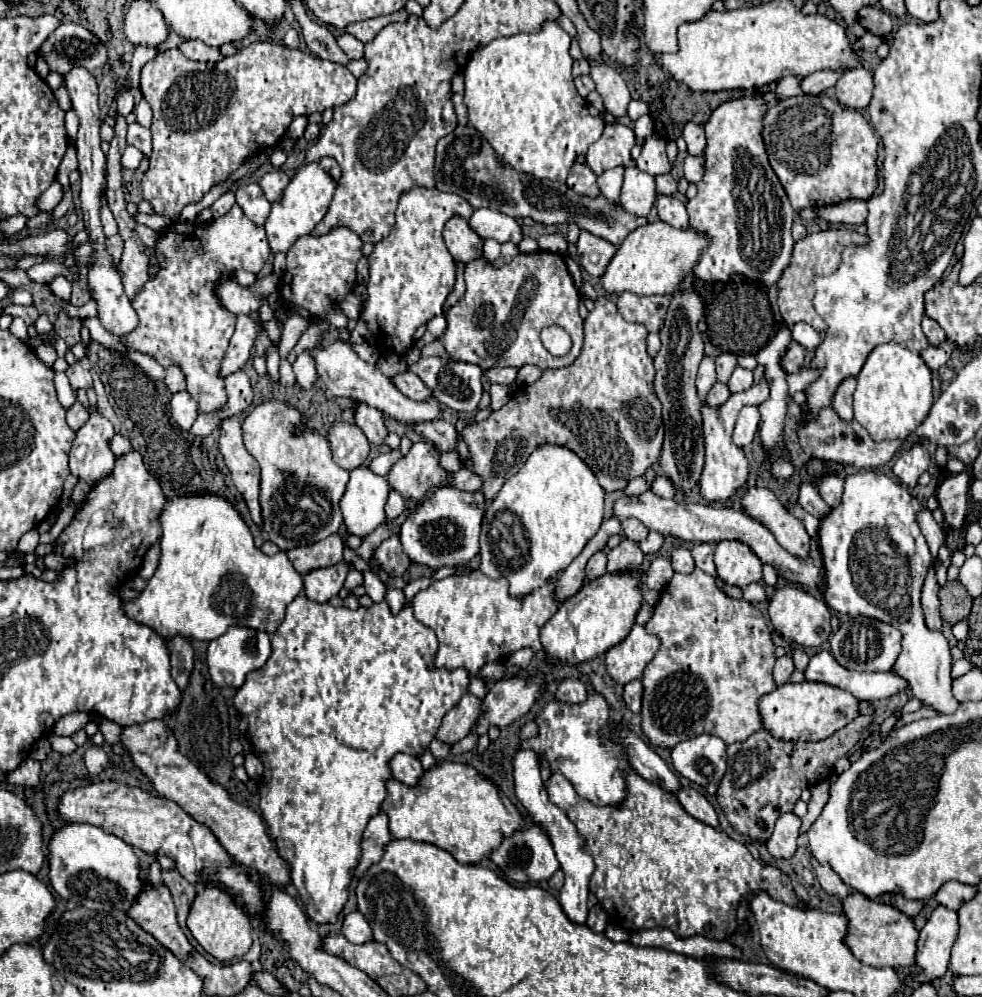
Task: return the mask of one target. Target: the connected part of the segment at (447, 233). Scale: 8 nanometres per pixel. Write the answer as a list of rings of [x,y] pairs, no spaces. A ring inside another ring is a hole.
[[[452,217],[444,227],[444,241],[458,263],[470,263],[482,257],[482,239],[462,217]]]

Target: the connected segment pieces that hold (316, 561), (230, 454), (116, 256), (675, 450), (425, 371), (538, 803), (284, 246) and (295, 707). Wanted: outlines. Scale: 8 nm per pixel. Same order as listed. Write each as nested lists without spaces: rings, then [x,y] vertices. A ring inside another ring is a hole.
[[[330,535],[330,537],[326,537],[318,543],[290,549],[288,559],[292,561],[294,569],[300,575],[306,575],[314,569],[322,569],[322,567],[330,567],[330,565],[340,563],[342,553],[344,553],[342,537],[340,535]]]
[[[238,417],[224,419],[220,435],[220,453],[224,457],[226,467],[230,469],[234,487],[242,493],[248,511],[252,515],[252,521],[262,527],[262,509],[260,509],[260,467],[256,459],[246,451],[242,443],[242,427]]]
[[[112,235],[112,237],[106,237],[106,251],[110,251],[112,255],[112,263],[114,263],[114,269],[120,271],[120,257],[122,257],[122,237],[120,235]]]
[[[676,291],[670,297],[670,307],[666,313],[666,321],[660,329],[662,347],[654,357],[656,377],[654,377],[654,391],[662,403],[662,421],[666,429],[664,447],[660,465],[664,473],[672,479],[678,491],[688,493],[700,479],[702,465],[704,465],[704,435],[702,435],[702,401],[696,393],[696,371],[704,357],[704,341],[698,331],[698,321],[704,317],[704,305],[694,291]]]
[[[428,357],[428,359],[418,359],[410,367],[410,371],[416,373],[432,389],[434,397],[442,405],[446,405],[454,411],[466,411],[466,413],[472,413],[472,411],[478,409],[478,403],[480,403],[480,397],[482,397],[482,377],[484,377],[484,371],[478,365],[444,361],[440,357]]]
[[[516,751],[512,757],[512,767],[514,767],[512,775],[514,775],[518,801],[522,803],[522,807],[530,815],[532,823],[542,825],[546,829],[546,835],[548,835],[548,839],[556,851],[556,857],[560,861],[560,869],[564,871],[564,887],[560,889],[558,901],[560,901],[560,905],[570,921],[584,923],[586,915],[588,915],[588,881],[596,869],[594,857],[586,851],[586,839],[582,839],[582,835],[578,835],[578,829],[568,819],[568,815],[550,803],[548,793],[546,793],[542,779],[540,779],[536,755],[532,751]]]
[[[314,161],[298,167],[286,191],[282,191],[282,199],[272,203],[272,211],[264,223],[272,253],[286,253],[296,239],[300,239],[302,235],[308,235],[314,229],[314,225],[322,221],[332,201],[334,189],[336,189],[336,181],[330,179],[330,175],[320,167],[320,163]]]
[[[298,595],[286,609],[286,619],[282,625],[276,629],[272,635],[272,655],[268,663],[264,665],[262,671],[254,671],[248,675],[246,683],[238,689],[234,695],[234,705],[240,711],[240,715],[248,721],[248,735],[254,745],[254,753],[258,753],[258,759],[264,763],[264,775],[260,783],[260,811],[264,815],[264,821],[270,829],[272,839],[276,841],[276,849],[280,857],[288,863],[290,867],[290,879],[294,887],[298,889],[298,895],[304,903],[306,915],[316,923],[316,925],[326,925],[326,923],[336,923],[340,911],[344,909],[350,893],[350,883],[352,883],[352,871],[360,863],[362,857],[362,833],[370,821],[378,813],[380,803],[386,797],[384,781],[392,777],[388,761],[396,753],[422,753],[430,741],[436,737],[436,731],[442,723],[442,717],[446,711],[458,703],[458,699],[464,695],[468,689],[468,673],[464,669],[456,671],[446,671],[446,669],[436,669],[430,671],[428,663],[434,659],[438,649],[438,641],[432,629],[422,625],[420,621],[414,619],[410,605],[406,605],[398,615],[392,615],[386,601],[372,605],[370,609],[360,607],[358,611],[350,611],[348,607],[332,607],[330,603],[314,603],[306,599],[306,595]]]

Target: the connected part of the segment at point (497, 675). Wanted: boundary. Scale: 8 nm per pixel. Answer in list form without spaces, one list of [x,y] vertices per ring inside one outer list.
[[[486,663],[480,671],[480,675],[484,679],[492,679],[492,681],[500,681],[504,677],[504,667],[500,663]]]

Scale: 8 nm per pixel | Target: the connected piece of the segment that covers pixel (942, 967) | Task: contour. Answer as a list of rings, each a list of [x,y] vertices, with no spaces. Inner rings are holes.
[[[936,907],[920,929],[918,941],[918,981],[930,981],[942,977],[950,963],[950,949],[958,935],[958,913],[946,907]]]

